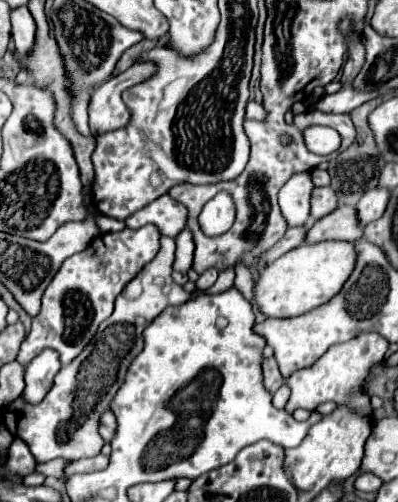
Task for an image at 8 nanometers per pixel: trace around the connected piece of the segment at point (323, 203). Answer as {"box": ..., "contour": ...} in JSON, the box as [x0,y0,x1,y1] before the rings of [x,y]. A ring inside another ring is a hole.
{"box":[310,187,338,219],"contour":[[[316,187],[310,203],[312,203],[312,209],[310,209],[312,219],[322,219],[338,207],[338,195],[334,193],[332,187]]]}

